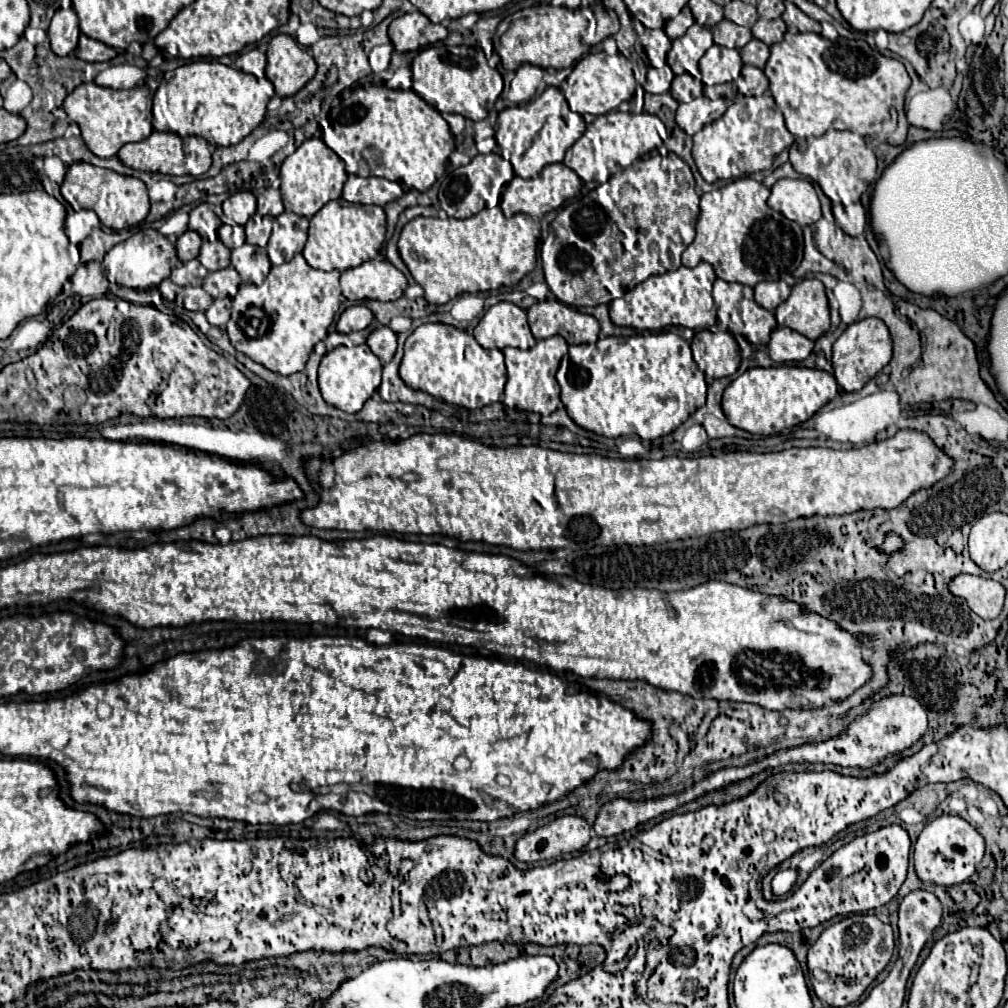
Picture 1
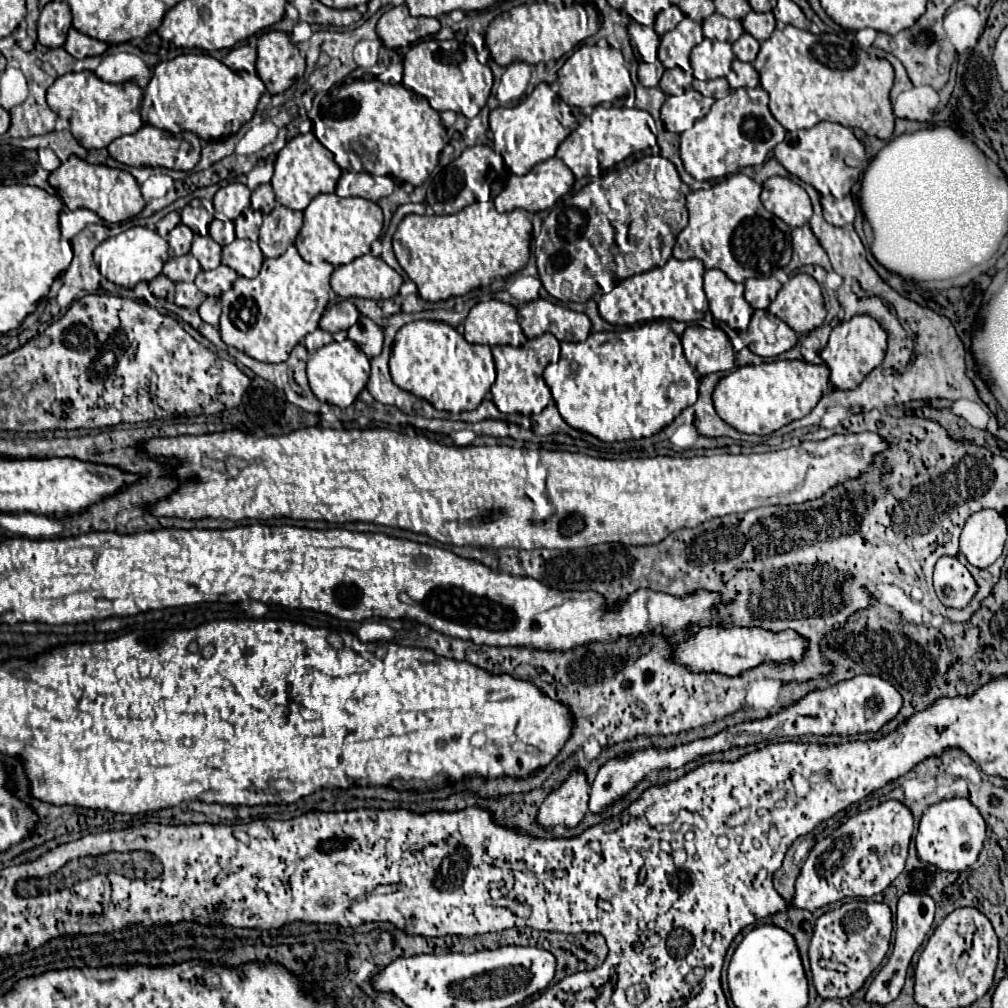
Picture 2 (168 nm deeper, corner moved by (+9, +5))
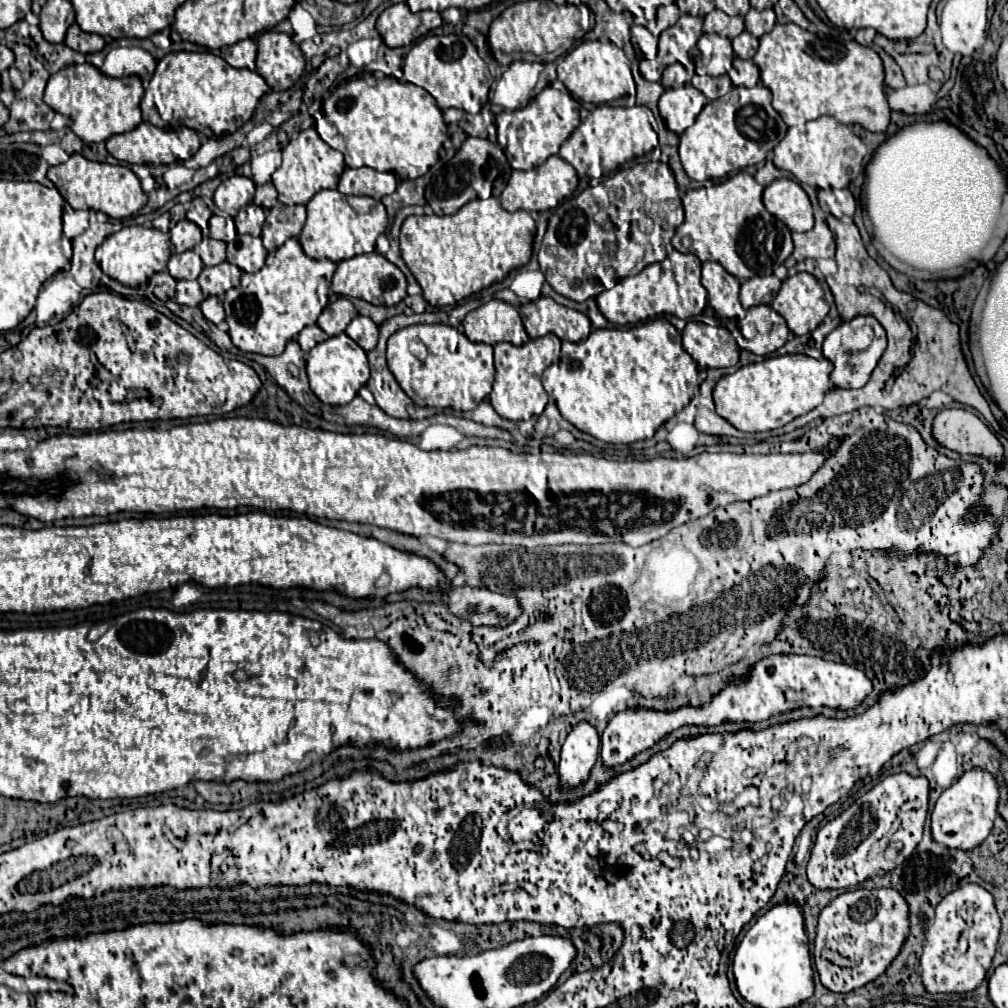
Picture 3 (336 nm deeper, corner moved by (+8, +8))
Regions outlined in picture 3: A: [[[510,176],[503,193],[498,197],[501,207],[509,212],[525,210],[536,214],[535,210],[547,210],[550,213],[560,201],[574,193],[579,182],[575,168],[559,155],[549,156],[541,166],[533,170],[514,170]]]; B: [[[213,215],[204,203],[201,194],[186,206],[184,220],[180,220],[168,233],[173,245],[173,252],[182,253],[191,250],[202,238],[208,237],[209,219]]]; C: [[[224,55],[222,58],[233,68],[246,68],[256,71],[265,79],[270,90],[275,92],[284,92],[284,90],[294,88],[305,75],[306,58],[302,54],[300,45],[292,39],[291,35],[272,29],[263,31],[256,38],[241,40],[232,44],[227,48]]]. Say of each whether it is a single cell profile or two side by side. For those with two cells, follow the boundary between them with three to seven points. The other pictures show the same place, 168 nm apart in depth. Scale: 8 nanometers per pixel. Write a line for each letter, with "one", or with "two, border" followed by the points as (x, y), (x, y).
A: one
B: two, border (185, 219), (193, 221), (198, 226), (202, 237)
C: two, border (255, 38), (256, 54), (256, 70)

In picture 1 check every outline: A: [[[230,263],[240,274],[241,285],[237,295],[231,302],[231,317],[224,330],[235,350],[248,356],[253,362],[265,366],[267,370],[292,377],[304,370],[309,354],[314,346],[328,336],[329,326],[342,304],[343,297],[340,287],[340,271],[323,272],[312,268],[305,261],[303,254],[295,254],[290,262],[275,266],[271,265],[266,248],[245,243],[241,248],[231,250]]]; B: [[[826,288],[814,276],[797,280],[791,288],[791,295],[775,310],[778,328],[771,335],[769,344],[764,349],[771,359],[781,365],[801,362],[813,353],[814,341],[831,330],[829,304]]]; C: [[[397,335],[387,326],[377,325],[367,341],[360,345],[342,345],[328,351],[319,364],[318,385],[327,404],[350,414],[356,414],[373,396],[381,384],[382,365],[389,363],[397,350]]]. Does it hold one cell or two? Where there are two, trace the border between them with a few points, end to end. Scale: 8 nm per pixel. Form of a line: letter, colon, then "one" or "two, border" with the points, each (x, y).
A: two, border (271, 265), (260, 284), (242, 283)
B: two, border (778, 327), (790, 327), (813, 341)
C: two, border (366, 343), (373, 354), (382, 364)

